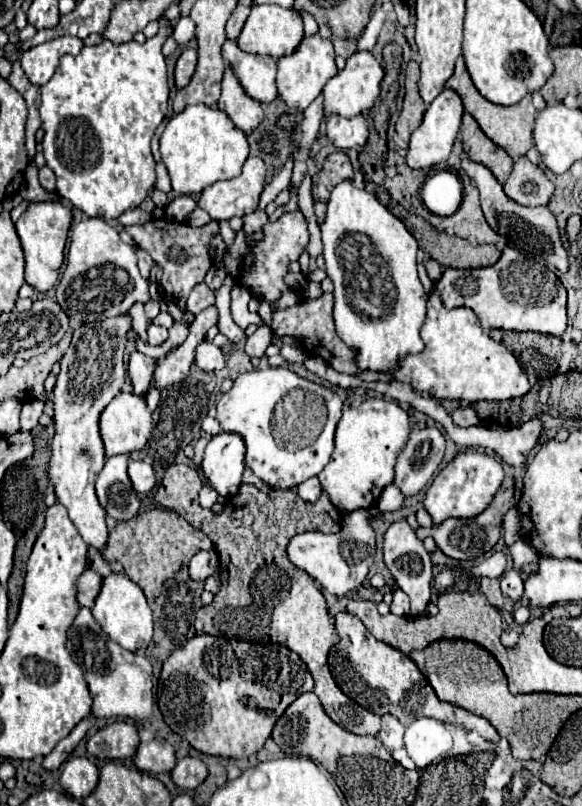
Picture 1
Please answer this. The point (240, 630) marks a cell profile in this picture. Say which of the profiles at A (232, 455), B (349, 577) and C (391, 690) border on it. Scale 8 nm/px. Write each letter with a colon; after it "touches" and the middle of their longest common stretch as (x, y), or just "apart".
A: touches (236, 492)
B: touches (302, 532)
C: touches (337, 683)

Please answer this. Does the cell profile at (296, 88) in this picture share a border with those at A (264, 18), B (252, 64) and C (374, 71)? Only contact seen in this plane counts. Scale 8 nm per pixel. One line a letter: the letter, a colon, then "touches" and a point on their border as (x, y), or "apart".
A: touches (294, 50)
B: touches (276, 78)
C: touches (327, 81)

